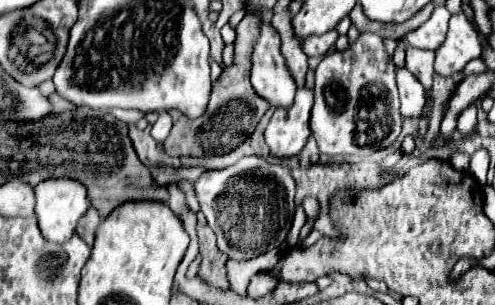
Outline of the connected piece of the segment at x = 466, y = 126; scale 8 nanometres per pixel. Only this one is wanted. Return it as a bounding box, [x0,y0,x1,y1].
[457,105,477,135]

